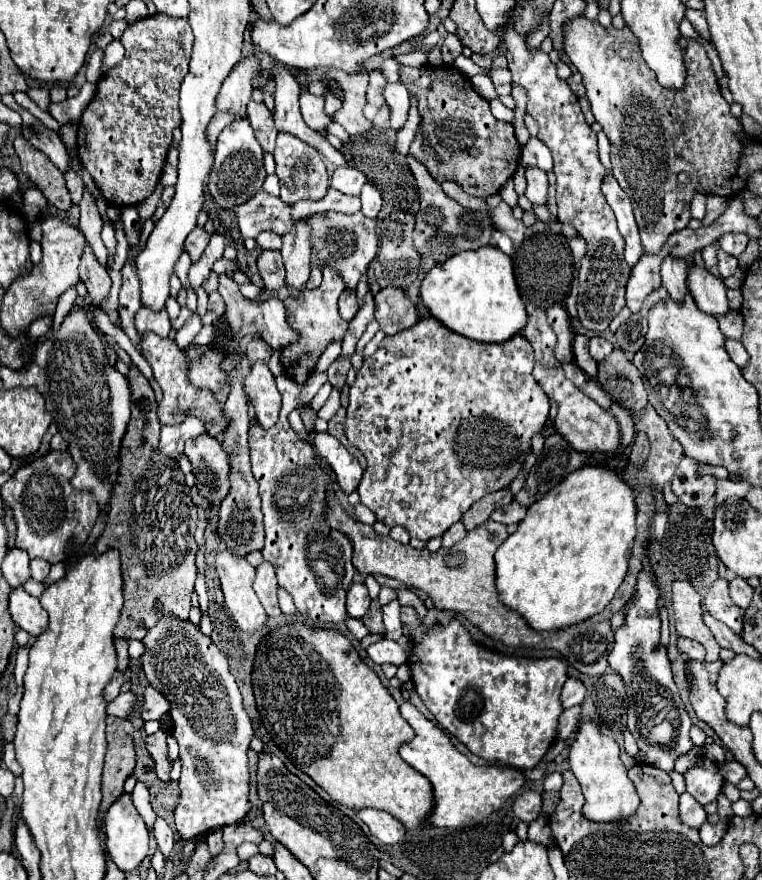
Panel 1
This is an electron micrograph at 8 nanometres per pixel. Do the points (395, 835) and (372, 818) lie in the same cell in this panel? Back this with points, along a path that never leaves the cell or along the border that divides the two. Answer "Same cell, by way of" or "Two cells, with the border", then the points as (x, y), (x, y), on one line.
Same cell, by way of (383, 829)

